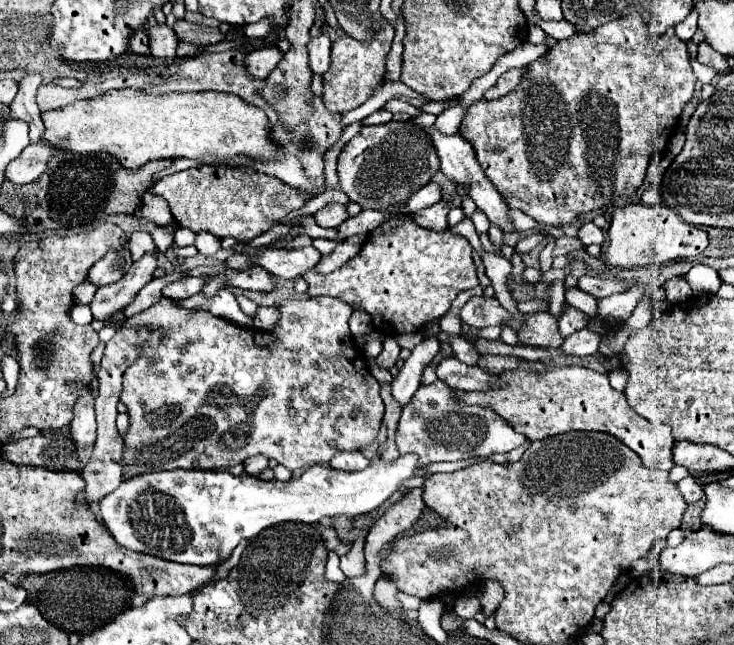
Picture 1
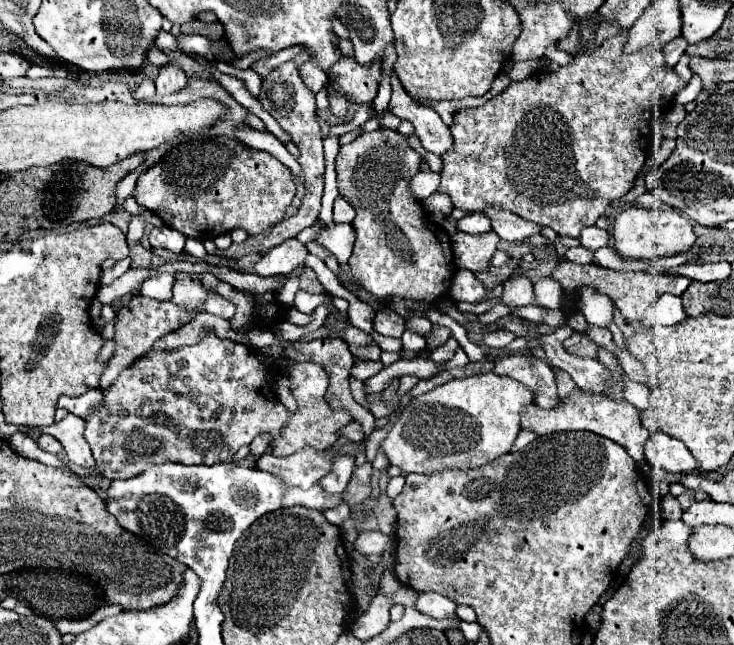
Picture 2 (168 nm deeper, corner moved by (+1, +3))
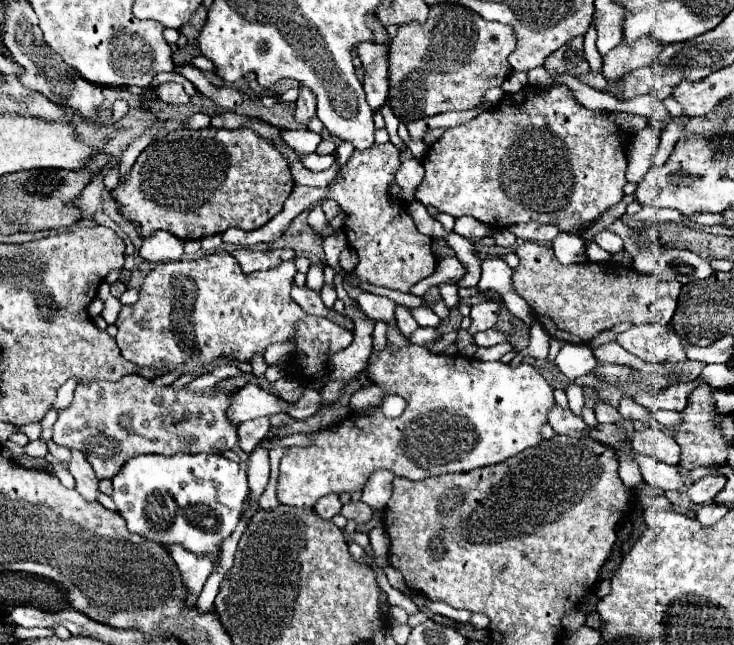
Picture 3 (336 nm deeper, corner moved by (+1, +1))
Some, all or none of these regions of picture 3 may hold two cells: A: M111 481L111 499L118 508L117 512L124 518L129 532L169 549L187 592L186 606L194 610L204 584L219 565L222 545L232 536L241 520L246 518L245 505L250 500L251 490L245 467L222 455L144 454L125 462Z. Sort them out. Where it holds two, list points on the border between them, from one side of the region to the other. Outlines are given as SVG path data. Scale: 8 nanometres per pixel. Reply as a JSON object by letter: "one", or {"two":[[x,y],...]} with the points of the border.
{"A":{"two":[[168,548],[173,544],[178,544],[192,554],[206,556],[213,568]]}}

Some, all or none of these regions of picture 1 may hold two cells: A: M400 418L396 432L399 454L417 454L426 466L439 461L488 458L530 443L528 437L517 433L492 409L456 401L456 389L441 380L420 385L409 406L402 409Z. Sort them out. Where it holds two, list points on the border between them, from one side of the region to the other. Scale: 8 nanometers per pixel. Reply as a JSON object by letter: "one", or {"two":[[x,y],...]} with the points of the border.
{"A":"one"}

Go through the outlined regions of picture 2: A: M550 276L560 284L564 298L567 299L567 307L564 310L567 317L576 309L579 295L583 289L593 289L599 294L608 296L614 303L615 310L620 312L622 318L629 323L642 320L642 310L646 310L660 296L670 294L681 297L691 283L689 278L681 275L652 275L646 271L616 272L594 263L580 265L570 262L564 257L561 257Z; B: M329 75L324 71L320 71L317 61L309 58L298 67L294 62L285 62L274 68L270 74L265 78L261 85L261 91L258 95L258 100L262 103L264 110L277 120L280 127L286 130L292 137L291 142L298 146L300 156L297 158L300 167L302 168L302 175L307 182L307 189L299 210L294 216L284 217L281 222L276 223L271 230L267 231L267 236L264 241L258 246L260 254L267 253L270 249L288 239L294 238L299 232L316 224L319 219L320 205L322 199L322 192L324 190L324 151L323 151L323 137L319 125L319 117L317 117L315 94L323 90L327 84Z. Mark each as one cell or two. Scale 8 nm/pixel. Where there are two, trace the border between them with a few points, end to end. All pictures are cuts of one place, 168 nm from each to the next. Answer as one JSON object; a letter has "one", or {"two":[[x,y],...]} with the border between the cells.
{"A":"one","B":{"two":[[299,69],[300,80],[314,94]]}}

